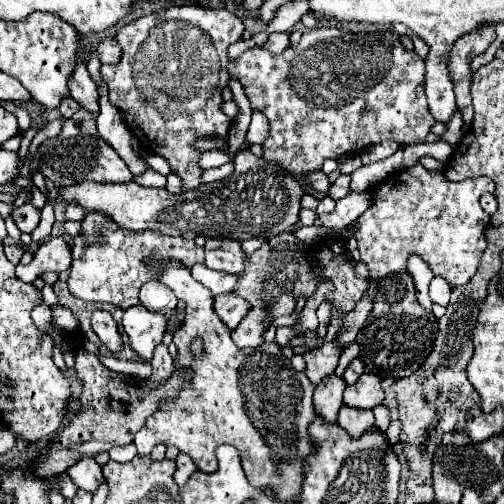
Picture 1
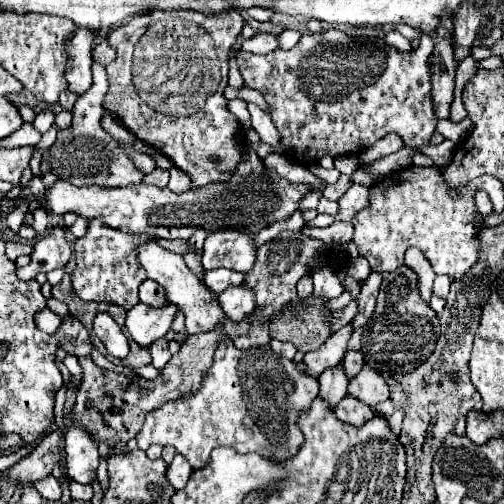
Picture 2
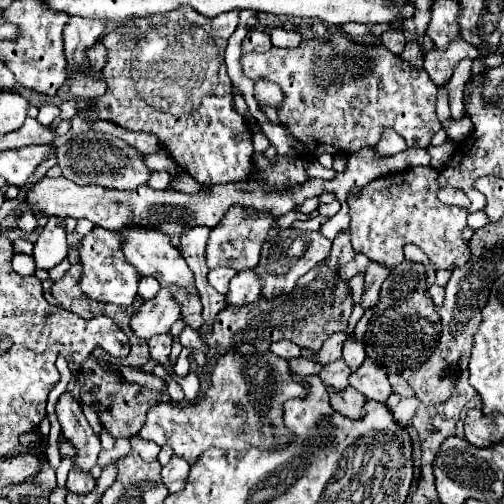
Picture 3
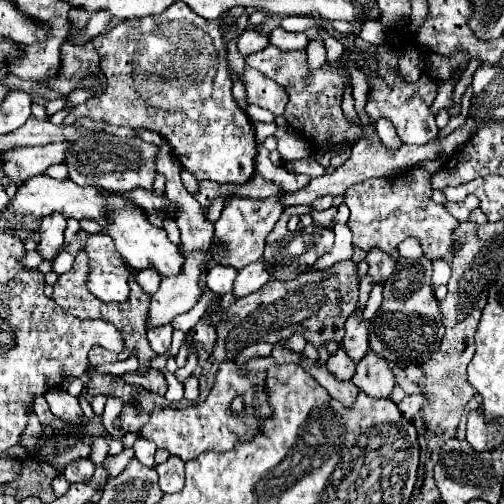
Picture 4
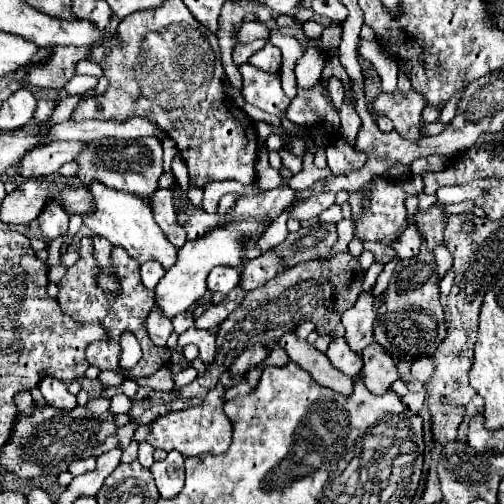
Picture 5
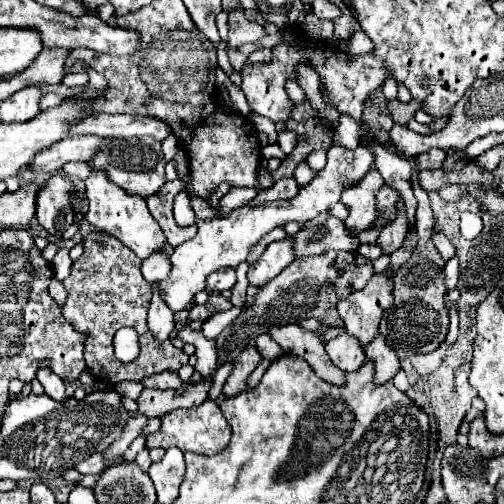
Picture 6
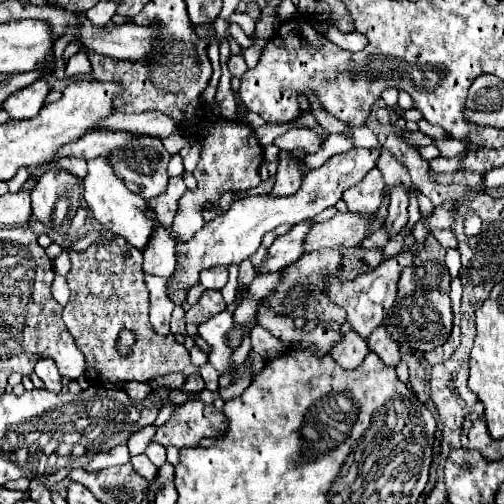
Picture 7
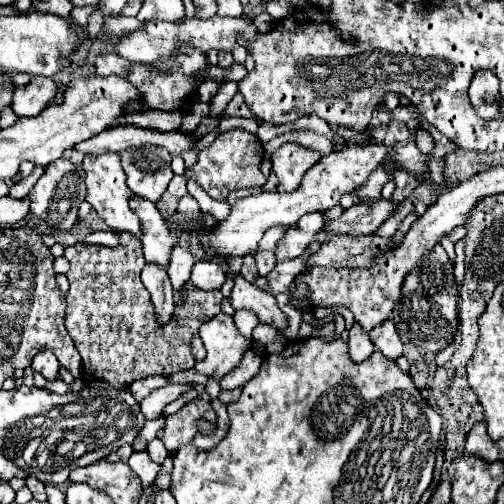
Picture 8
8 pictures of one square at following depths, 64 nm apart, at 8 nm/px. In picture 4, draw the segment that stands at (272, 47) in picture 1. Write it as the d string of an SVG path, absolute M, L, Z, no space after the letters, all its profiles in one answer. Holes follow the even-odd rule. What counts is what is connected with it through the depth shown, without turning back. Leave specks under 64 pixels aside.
M246 30L246 32L238 38L238 52L240 52L242 58L244 58L244 56L248 56L248 54L252 54L252 52L262 50L266 44L268 44L268 38L266 38L266 36L258 34L256 30Z

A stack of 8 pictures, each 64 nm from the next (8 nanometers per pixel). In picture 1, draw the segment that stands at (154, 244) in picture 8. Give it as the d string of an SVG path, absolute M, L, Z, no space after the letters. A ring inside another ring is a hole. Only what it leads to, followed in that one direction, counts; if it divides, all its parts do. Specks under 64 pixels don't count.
M150 280L140 288L140 302L144 308L152 312L162 312L168 320L174 314L176 308L176 298L170 292L170 288L158 280Z

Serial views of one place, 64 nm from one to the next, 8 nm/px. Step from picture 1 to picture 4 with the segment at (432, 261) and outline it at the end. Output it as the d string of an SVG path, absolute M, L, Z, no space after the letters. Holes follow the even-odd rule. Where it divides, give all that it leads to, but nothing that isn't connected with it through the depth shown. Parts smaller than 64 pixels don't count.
M418 166L410 168L398 178L376 178L348 188L348 192L344 194L344 202L350 208L348 226L354 234L352 242L364 250L378 246L380 250L388 252L394 260L398 260L396 246L404 238L414 236L420 240L422 250L430 260L448 256L452 244L450 236L458 220L450 216L442 204L430 202L430 194L430 174Z

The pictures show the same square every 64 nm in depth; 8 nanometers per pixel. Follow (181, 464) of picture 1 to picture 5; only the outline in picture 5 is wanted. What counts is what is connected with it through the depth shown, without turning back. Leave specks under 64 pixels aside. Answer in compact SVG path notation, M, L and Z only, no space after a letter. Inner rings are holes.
M170 450L164 460L152 464L150 472L156 480L156 488L160 492L160 498L170 500L184 486L184 456L176 450Z

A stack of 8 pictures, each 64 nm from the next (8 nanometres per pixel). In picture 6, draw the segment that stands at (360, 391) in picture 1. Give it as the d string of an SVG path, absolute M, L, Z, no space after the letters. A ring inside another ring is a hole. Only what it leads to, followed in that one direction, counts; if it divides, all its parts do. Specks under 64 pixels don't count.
M376 334L374 340L364 346L364 352L376 364L376 382L378 384L384 384L386 380L394 378L396 372L400 370L400 360L398 360L394 348L390 348L388 342L380 334Z

